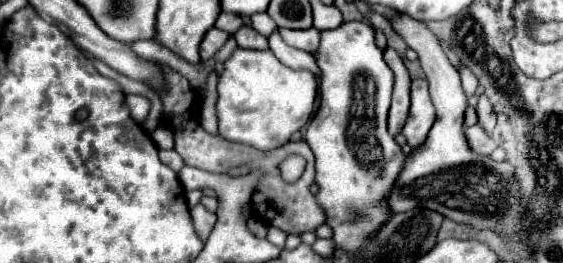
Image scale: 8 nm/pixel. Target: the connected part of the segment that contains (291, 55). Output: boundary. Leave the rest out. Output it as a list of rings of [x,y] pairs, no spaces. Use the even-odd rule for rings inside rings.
[[[274,31],[270,37],[268,37],[268,45],[270,45],[270,51],[276,55],[276,59],[284,65],[288,65],[290,69],[308,69],[312,71],[314,75],[320,75],[318,71],[318,65],[314,63],[314,57],[306,51],[300,51],[300,49],[294,49],[290,45],[286,45],[282,41],[282,37],[278,35],[278,31]]]

